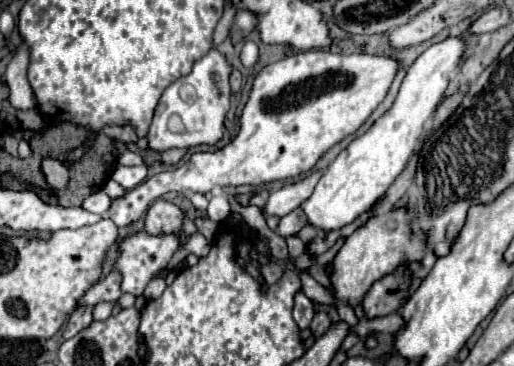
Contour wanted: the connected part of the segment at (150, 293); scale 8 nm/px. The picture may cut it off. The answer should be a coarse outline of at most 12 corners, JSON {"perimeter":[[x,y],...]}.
{"perimeter":[[165,279],[151,280],[144,291],[148,300],[162,295],[167,285]]}

